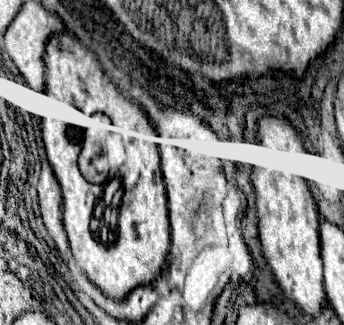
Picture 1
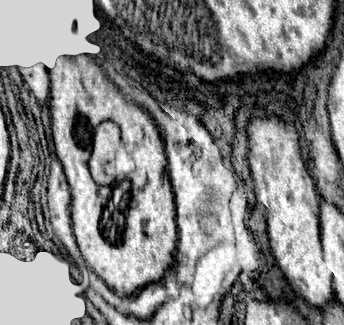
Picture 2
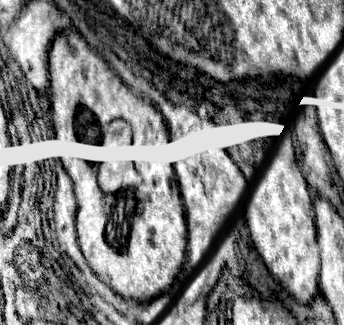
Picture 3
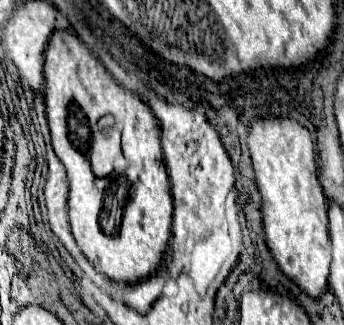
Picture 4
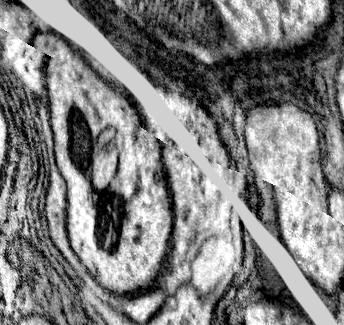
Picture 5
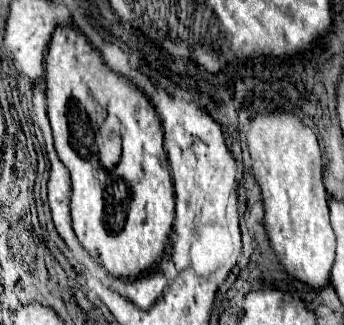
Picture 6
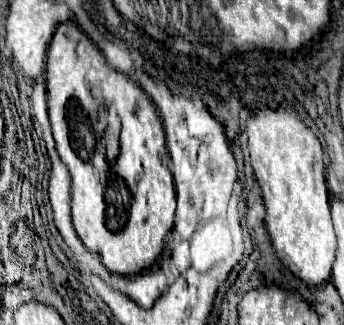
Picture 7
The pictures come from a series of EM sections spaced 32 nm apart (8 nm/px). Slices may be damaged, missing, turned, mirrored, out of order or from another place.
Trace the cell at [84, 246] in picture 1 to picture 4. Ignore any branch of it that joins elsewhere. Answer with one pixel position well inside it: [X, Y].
[78, 87]

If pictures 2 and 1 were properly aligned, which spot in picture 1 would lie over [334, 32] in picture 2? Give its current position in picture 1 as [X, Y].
[343, 24]

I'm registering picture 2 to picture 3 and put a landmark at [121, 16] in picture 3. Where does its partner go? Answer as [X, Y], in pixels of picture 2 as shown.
[111, 15]

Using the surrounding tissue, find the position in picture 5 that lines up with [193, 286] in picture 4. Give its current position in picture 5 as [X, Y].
[192, 299]

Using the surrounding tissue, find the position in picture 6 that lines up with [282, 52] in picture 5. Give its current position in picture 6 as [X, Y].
[284, 63]

